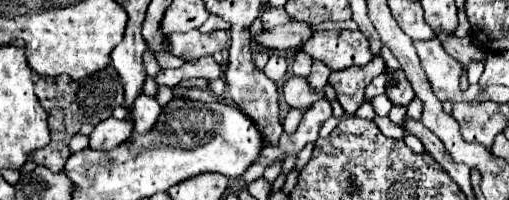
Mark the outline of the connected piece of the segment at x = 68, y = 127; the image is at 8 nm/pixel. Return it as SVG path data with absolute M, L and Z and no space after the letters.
M106 66L104 70L98 70L92 76L86 76L82 80L72 80L68 76L50 78L50 76L40 76L34 72L32 82L34 82L34 94L38 96L40 104L48 112L48 126L50 126L52 142L48 144L48 148L32 152L30 160L34 160L40 166L46 166L52 172L60 172L64 168L64 162L70 156L68 144L72 136L80 132L80 126L84 122L90 122L92 126L96 126L102 120L110 118L116 106L124 104L124 88L122 88L120 76L114 70L114 66Z

